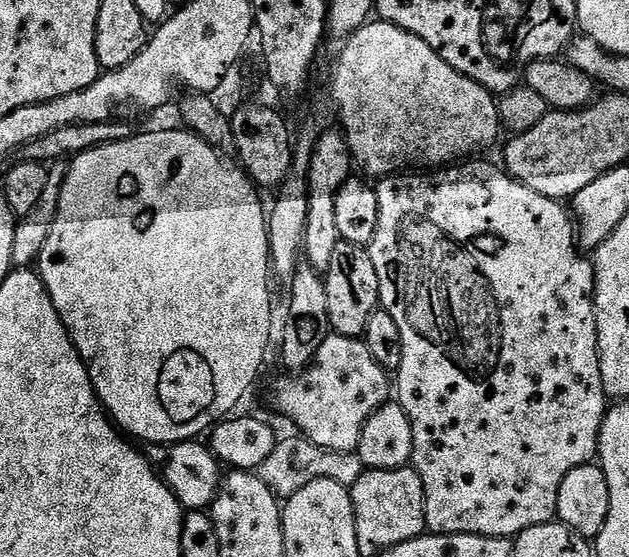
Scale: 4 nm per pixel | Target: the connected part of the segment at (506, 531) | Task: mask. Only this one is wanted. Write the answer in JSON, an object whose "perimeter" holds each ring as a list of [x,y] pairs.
{"perimeter":[[[469,160],[469,161],[466,161],[466,162],[465,162],[465,163],[464,163],[464,164],[457,164],[457,165],[454,165],[454,166],[453,166],[453,167],[452,167],[452,168],[441,168],[441,169],[438,169],[438,170],[437,170],[437,171],[436,171],[436,172],[398,172],[398,173],[396,173],[396,174],[394,174],[394,175],[392,175],[392,176],[385,176],[385,177],[382,177],[382,178],[381,178],[381,179],[380,179],[380,181],[378,181],[378,182],[381,182],[381,183],[379,183],[379,184],[378,184],[378,183],[376,183],[376,186],[375,186],[375,189],[376,189],[376,192],[377,192],[377,199],[378,199],[378,200],[379,200],[379,224],[375,224],[375,236],[374,236],[374,237],[373,237],[373,239],[372,239],[372,240],[371,240],[371,241],[369,241],[369,245],[368,245],[368,247],[367,247],[367,249],[368,249],[368,252],[369,252],[369,255],[370,255],[370,256],[371,256],[371,260],[375,260],[375,272],[379,272],[379,292],[380,292],[380,293],[381,293],[381,304],[380,304],[380,309],[383,309],[383,310],[386,310],[386,311],[387,311],[387,312],[391,312],[391,316],[395,316],[395,324],[399,324],[399,336],[400,336],[400,337],[401,337],[401,339],[402,339],[402,340],[403,340],[403,360],[402,360],[402,361],[401,361],[401,366],[400,366],[400,368],[398,368],[398,370],[396,370],[396,371],[395,371],[395,398],[396,398],[396,401],[398,401],[398,402],[400,402],[400,403],[401,403],[401,407],[402,407],[402,408],[403,408],[403,412],[407,412],[407,416],[408,416],[408,417],[409,417],[409,419],[410,419],[410,420],[411,420],[411,428],[412,428],[412,429],[413,429],[413,461],[412,461],[412,463],[411,463],[411,466],[412,466],[412,469],[414,469],[414,470],[416,470],[416,472],[417,472],[417,475],[418,475],[418,476],[419,476],[419,477],[420,477],[420,478],[421,478],[421,479],[422,479],[422,480],[423,480],[423,492],[424,492],[424,493],[425,493],[425,524],[426,524],[426,527],[427,527],[427,530],[428,530],[428,533],[430,533],[430,534],[481,534],[481,535],[482,535],[482,536],[484,536],[484,537],[485,537],[485,538],[508,538],[508,539],[510,539],[510,540],[513,540],[513,539],[516,539],[516,537],[517,537],[517,535],[518,535],[518,534],[521,534],[521,533],[522,533],[522,532],[523,532],[523,531],[524,531],[524,530],[526,530],[526,529],[527,529],[527,528],[535,528],[535,527],[536,527],[536,526],[542,526],[542,525],[543,525],[543,524],[547,524],[547,523],[548,523],[548,522],[552,522],[552,521],[554,521],[554,519],[556,519],[556,518],[557,518],[557,501],[558,501],[558,500],[559,500],[559,488],[560,488],[560,487],[561,487],[561,485],[562,485],[562,484],[563,484],[563,480],[564,480],[564,479],[565,479],[565,477],[566,477],[566,476],[567,476],[567,472],[571,472],[571,471],[572,471],[572,470],[574,470],[574,469],[575,469],[575,468],[579,468],[579,467],[580,467],[580,466],[587,466],[587,465],[590,465],[590,463],[592,463],[592,462],[593,462],[593,461],[594,461],[594,459],[596,459],[596,458],[597,458],[597,445],[598,445],[598,444],[599,444],[599,432],[600,432],[600,431],[601,431],[601,425],[602,425],[602,424],[603,424],[603,420],[604,420],[604,419],[605,419],[605,411],[606,411],[606,409],[607,409],[607,395],[606,395],[606,393],[605,393],[605,385],[604,385],[604,384],[603,384],[603,376],[602,376],[602,375],[601,375],[601,357],[600,357],[600,356],[599,356],[599,352],[598,352],[598,351],[597,351],[597,309],[596,309],[596,308],[595,308],[595,304],[594,304],[594,303],[593,303],[593,293],[594,293],[594,292],[595,292],[595,272],[594,272],[594,271],[593,271],[593,263],[592,263],[592,261],[590,261],[590,259],[589,259],[589,258],[588,258],[588,257],[586,257],[586,255],[585,255],[585,254],[584,254],[584,253],[582,253],[582,251],[581,251],[581,250],[580,250],[580,249],[579,249],[579,247],[578,247],[578,245],[577,245],[577,235],[576,235],[576,233],[575,233],[575,219],[574,219],[574,217],[573,217],[573,215],[572,215],[572,213],[570,213],[570,211],[569,211],[569,210],[568,210],[568,209],[566,209],[566,207],[565,207],[565,210],[564,210],[564,208],[563,208],[563,207],[561,207],[561,206],[564,206],[564,205],[562,205],[562,203],[561,203],[561,202],[560,202],[560,201],[558,201],[558,199],[555,199],[555,198],[548,198],[548,197],[547,197],[547,196],[543,196],[543,195],[542,195],[542,194],[540,194],[540,193],[539,193],[539,192],[535,192],[535,191],[534,191],[534,190],[532,190],[532,189],[531,189],[531,188],[527,188],[527,187],[526,187],[526,186],[525,186],[525,185],[524,185],[524,184],[522,184],[522,183],[521,183],[521,182],[518,182],[518,181],[517,181],[517,179],[515,179],[515,178],[513,178],[513,177],[511,177],[511,176],[510,176],[510,174],[509,174],[509,173],[508,173],[508,172],[506,172],[506,171],[505,171],[505,170],[504,170],[504,169],[502,169],[502,167],[501,167],[501,166],[500,166],[500,165],[497,165],[497,166],[498,166],[498,167],[497,167],[497,166],[492,166],[492,164],[491,164],[491,163],[489,163],[489,162],[473,162],[473,161],[477,161],[477,160]]]}

